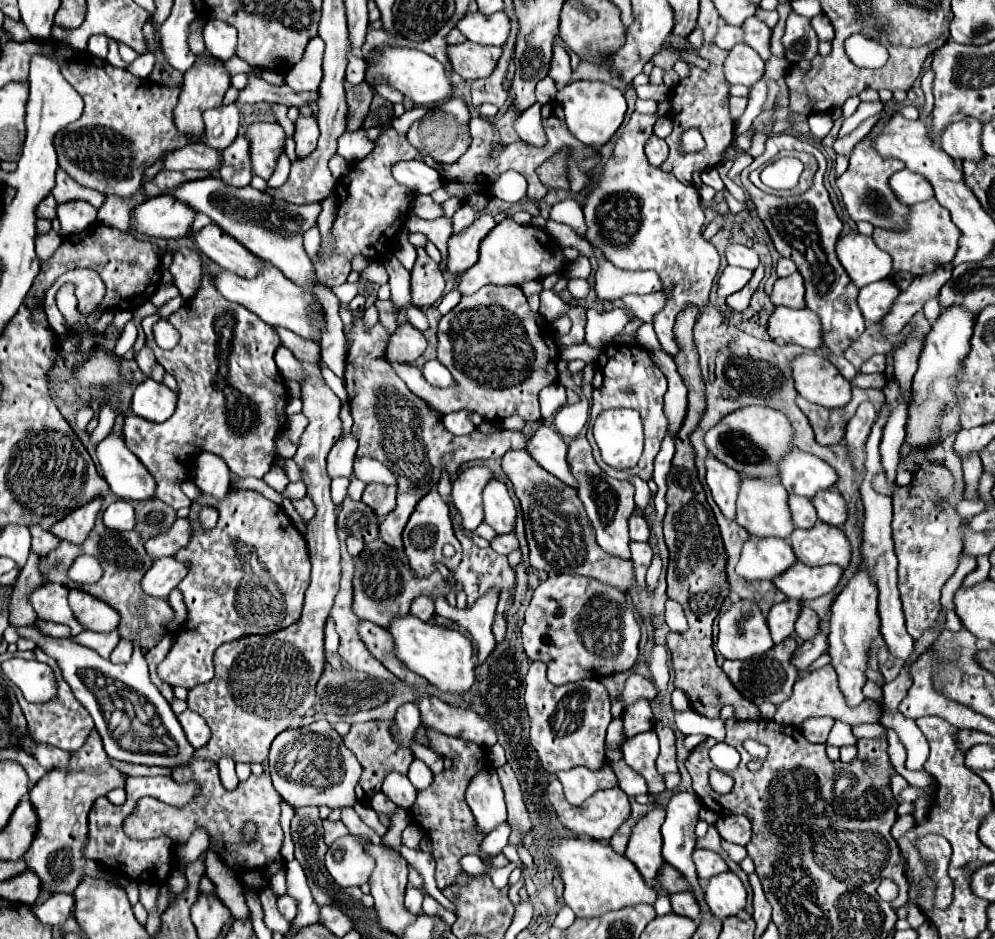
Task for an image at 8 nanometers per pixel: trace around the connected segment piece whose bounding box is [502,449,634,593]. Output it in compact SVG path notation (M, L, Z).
M508 451L502 457L502 471L514 485L516 497L520 499L524 511L526 537L530 545L530 563L538 571L546 573L572 573L582 577L592 577L600 583L608 583L624 593L630 593L634 571L632 561L624 561L604 553L596 539L584 505L580 503L576 489L568 487L548 471L544 471L526 451Z

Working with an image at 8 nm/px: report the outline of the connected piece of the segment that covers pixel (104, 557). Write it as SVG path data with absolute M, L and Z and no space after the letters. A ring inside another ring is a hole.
M150 499L150 501L134 501L135 515L136 515L136 527L132 531L126 531L126 533L120 533L120 531L110 531L104 527L102 523L102 515L96 519L96 525L94 529L90 531L88 539L82 543L82 545L72 545L68 541L60 541L60 547L56 549L56 553L52 551L50 557L46 559L40 559L40 571L52 581L52 583L60 583L68 589L82 589L82 591L88 591L88 595L112 605L118 613L120 613L120 625L118 625L118 635L122 639L128 639L132 641L132 637L138 639L138 645L140 649L146 653L150 651L152 647L156 647L156 643L162 639L162 635L166 633L166 623L172 621L174 617L174 611L172 607L168 605L168 599L154 599L150 595L144 593L144 589L140 587L140 579L144 577L144 571L148 571L148 567L152 565L152 559L148 559L148 553L144 551L144 543L149 538L156 536L157 534L166 531L171 527L174 521L177 519L176 511L162 503L160 499ZM150 511L162 511L164 513L164 521L158 523L159 525L148 525L144 521L144 517L150 513ZM78 555L92 555L100 561L102 569L104 569L104 575L98 583L94 585L80 585L80 583L74 583L68 579L66 571L68 567L72 565L72 561L78 557Z

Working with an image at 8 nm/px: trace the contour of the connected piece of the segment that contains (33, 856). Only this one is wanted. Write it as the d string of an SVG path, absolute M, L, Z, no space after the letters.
M94 729L92 735L88 735L84 747L80 747L80 751L72 751L72 761L64 771L48 771L30 789L30 801L38 813L40 823L38 835L24 855L24 861L28 869L40 877L44 889L52 893L72 893L84 877L98 877L118 885L110 873L104 873L98 863L92 863L82 855L82 847L86 843L88 813L94 801L100 796L106 796L108 791L124 785L126 775L110 765L110 759L102 749L102 739Z

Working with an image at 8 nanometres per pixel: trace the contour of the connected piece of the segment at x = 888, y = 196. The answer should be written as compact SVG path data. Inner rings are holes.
M876 125L872 133L854 147L852 157L850 157L850 167L844 175L838 177L838 189L842 191L844 203L848 207L848 213L854 221L868 221L874 227L904 227L904 219L908 219L908 205L906 203L896 203L896 195L892 195L892 189L888 187L888 179L904 169L902 161L896 159L882 159L874 149L872 149L872 139L884 129L882 125Z

